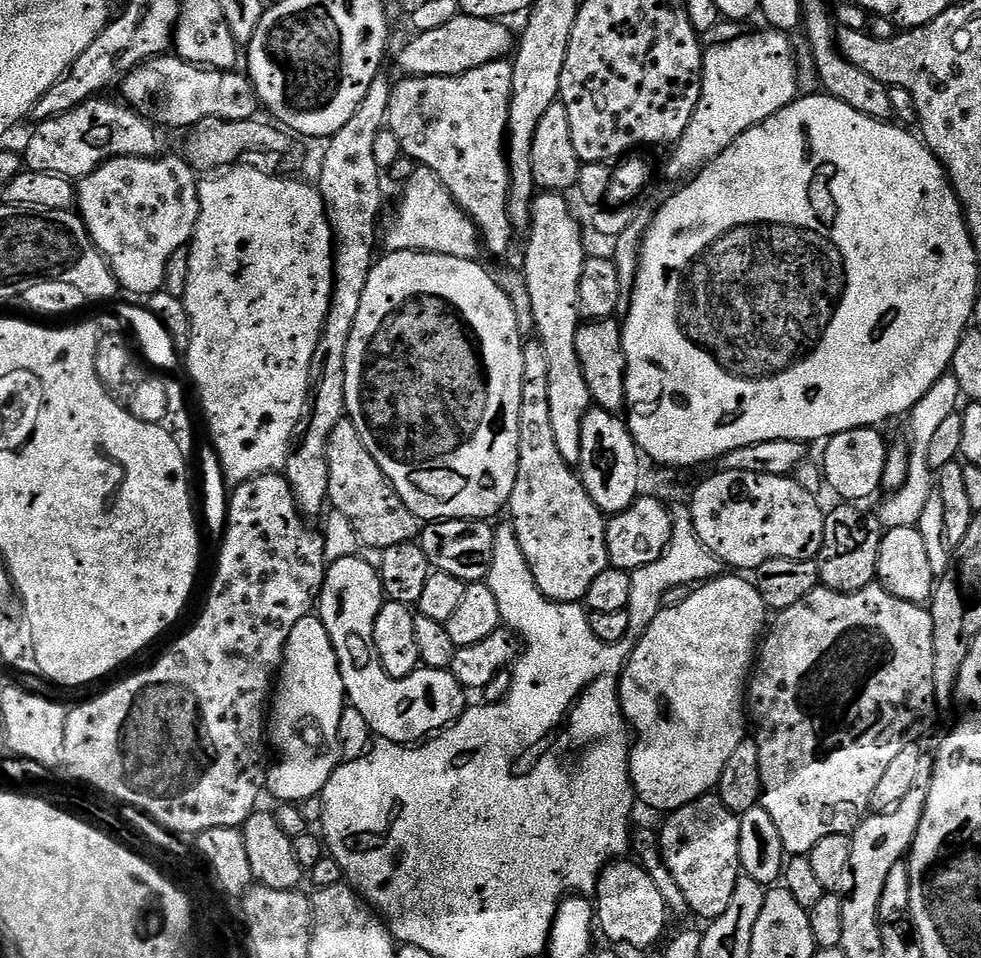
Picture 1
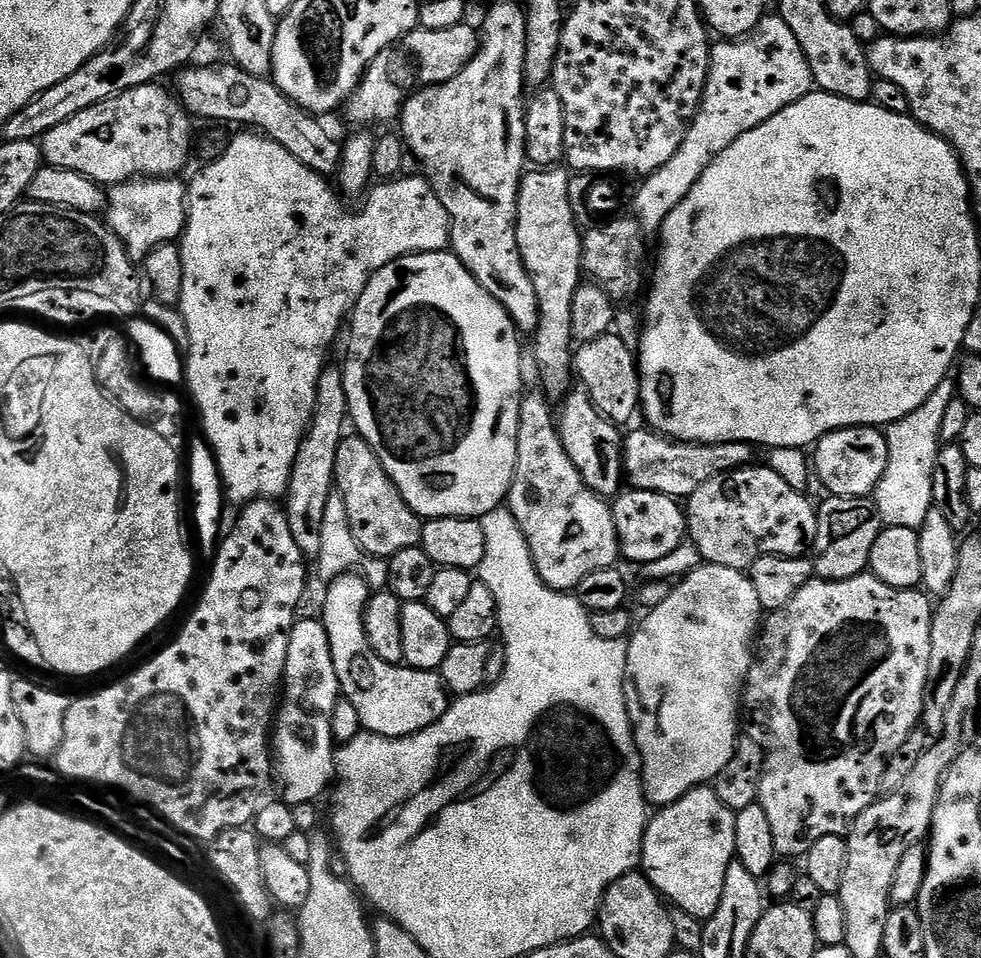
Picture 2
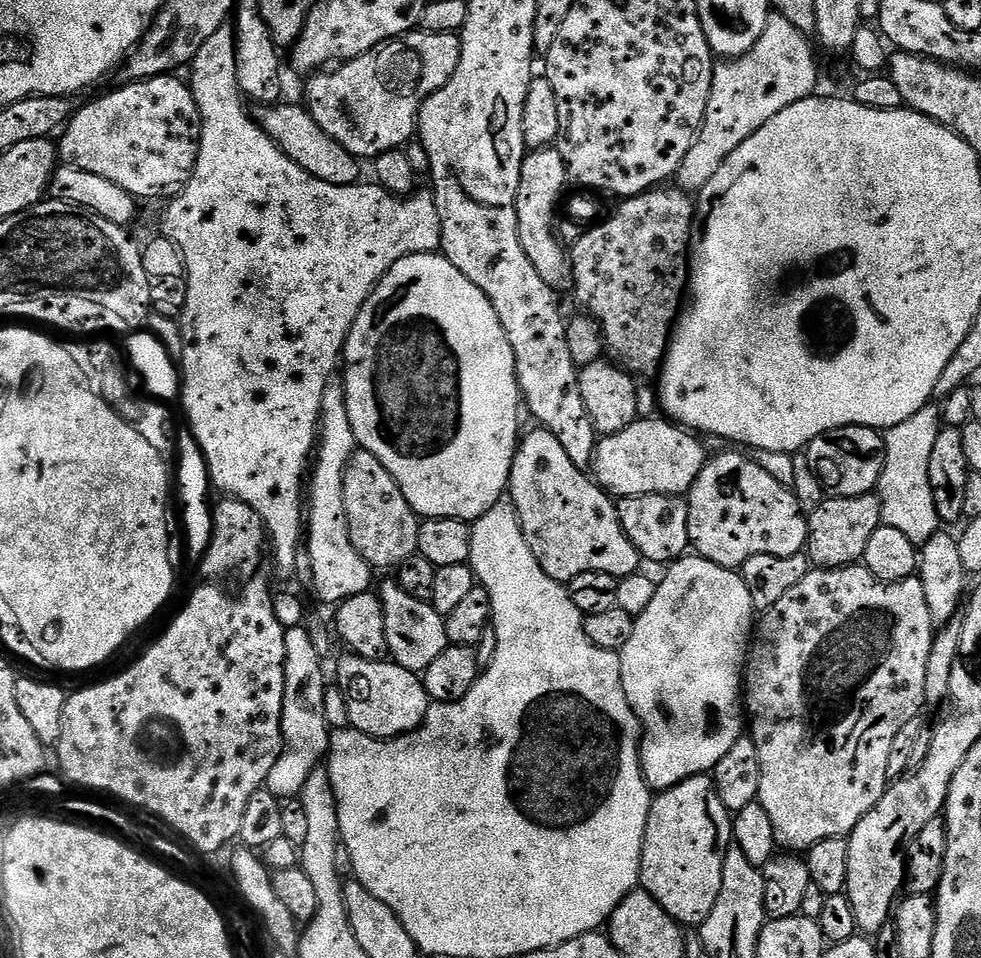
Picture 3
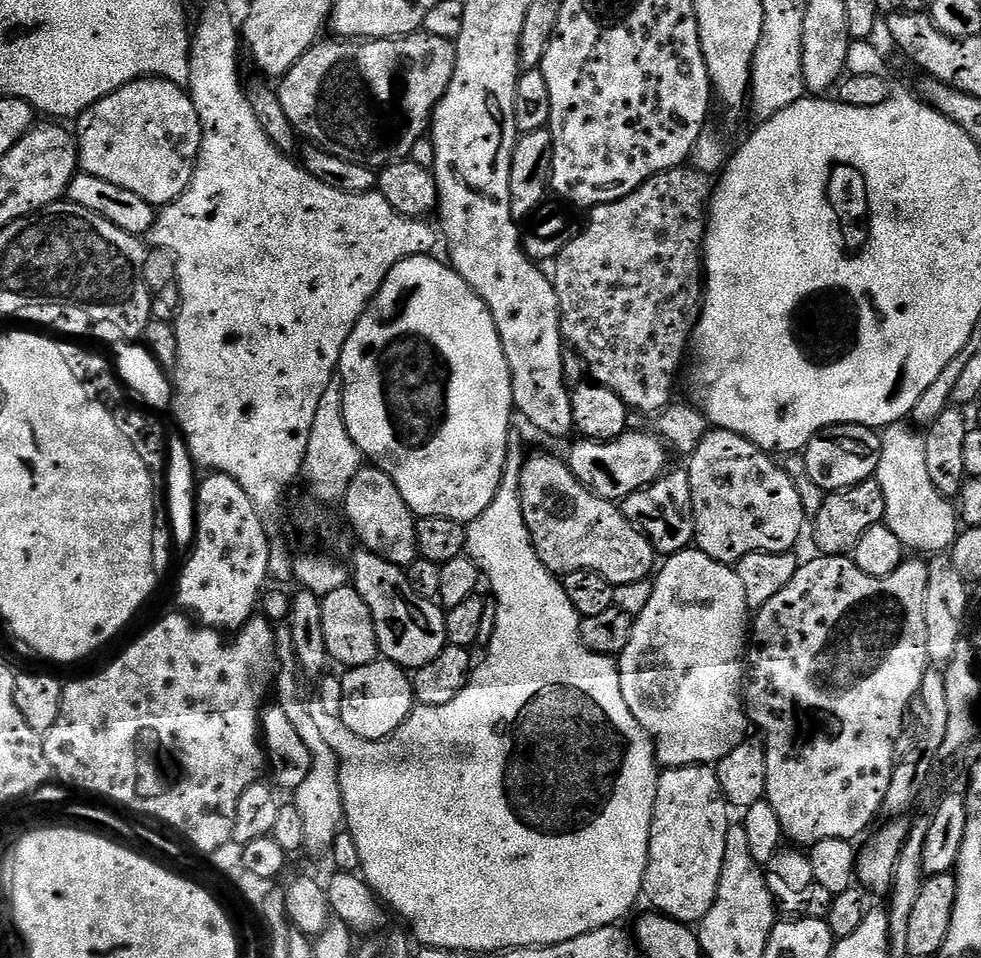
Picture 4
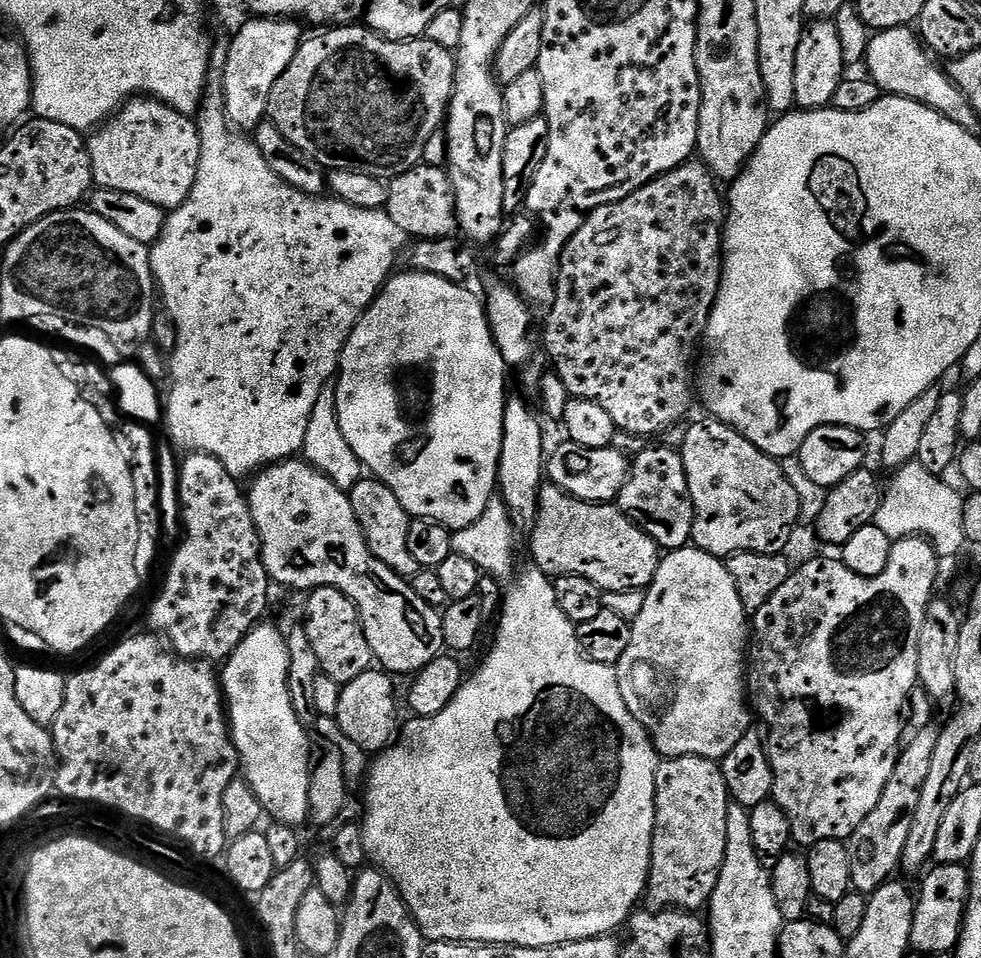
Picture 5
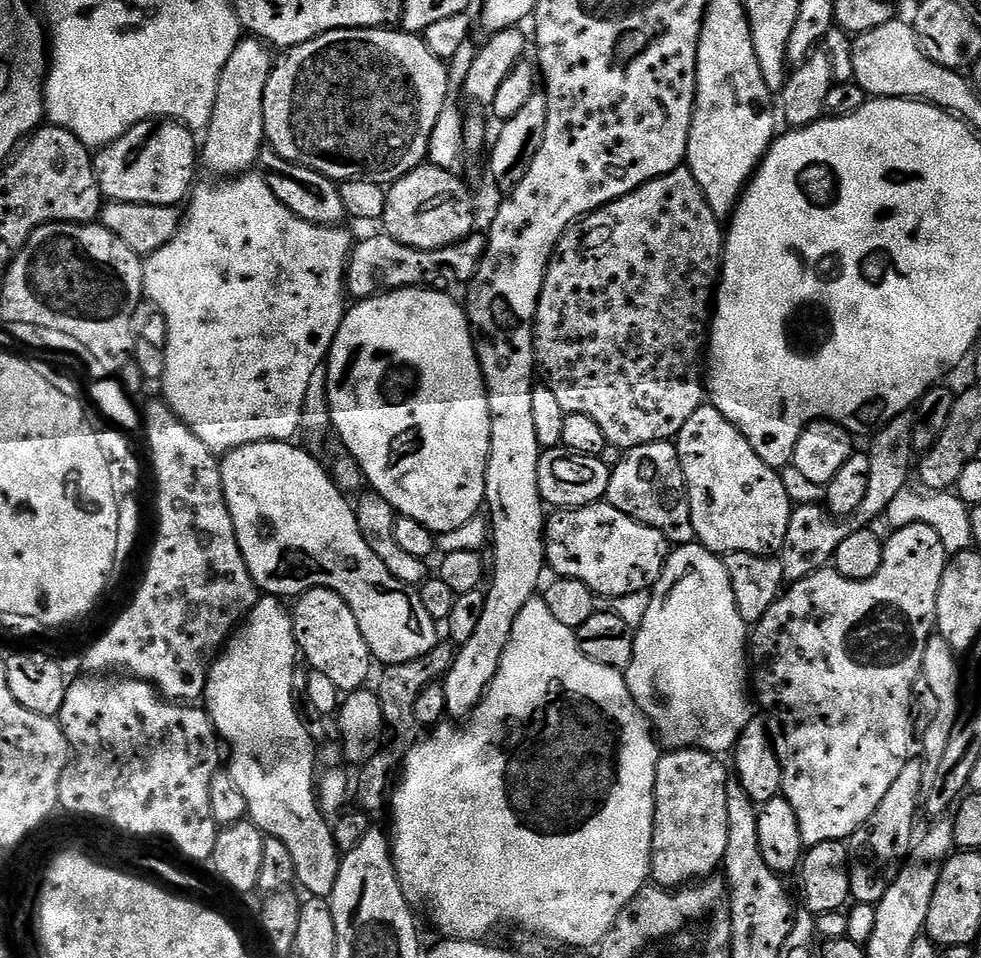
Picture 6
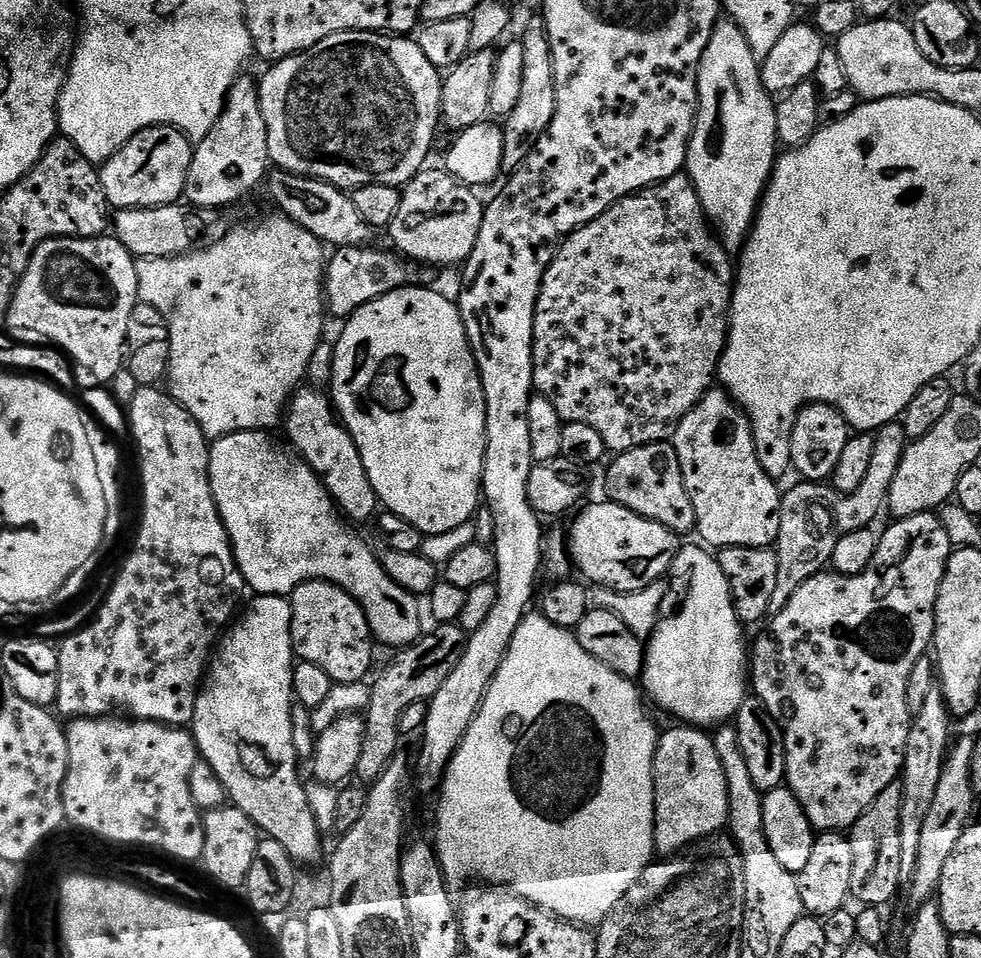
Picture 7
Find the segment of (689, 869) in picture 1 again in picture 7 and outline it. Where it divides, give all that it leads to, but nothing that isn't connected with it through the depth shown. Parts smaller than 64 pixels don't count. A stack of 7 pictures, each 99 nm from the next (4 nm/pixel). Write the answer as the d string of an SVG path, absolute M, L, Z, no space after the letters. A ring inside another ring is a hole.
M672 726L668 733L659 737L656 746L656 757L654 758L654 786L656 787L656 829L652 835L654 848L661 857L672 858L685 850L717 835L728 822L728 787L726 786L726 774L722 770L722 758L718 758L716 741L707 731L691 726Z

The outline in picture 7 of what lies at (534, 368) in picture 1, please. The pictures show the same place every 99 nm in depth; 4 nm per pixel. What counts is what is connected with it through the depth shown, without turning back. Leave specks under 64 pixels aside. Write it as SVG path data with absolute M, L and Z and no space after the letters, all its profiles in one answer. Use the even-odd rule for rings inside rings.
M603 503L581 507L575 513L572 537L569 535L566 540L570 559L578 572L580 568L585 576L583 579L596 588L609 588L615 592L642 590L655 580L665 579L671 573L676 554L682 547L676 533L626 510L626 506Z

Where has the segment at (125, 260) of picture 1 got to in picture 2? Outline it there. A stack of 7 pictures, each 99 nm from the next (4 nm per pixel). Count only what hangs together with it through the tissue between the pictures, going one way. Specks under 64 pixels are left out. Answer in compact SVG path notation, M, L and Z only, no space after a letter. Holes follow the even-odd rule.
M137 178L124 184L113 184L106 192L106 223L112 235L124 245L133 261L144 260L152 251L177 241L187 224L187 187L178 178Z

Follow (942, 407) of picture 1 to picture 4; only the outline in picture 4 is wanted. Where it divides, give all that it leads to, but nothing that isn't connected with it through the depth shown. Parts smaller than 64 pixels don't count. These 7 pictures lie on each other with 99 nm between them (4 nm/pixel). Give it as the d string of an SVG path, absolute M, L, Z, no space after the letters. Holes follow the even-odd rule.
M901 422L880 432L880 461L874 479L882 486L886 498L883 523L894 530L905 549L913 548L916 554L944 554L951 549L958 535L958 512L949 497L934 490L934 482L930 482L926 471L924 438L915 427Z

